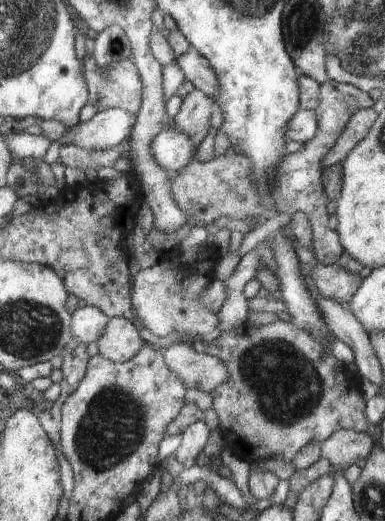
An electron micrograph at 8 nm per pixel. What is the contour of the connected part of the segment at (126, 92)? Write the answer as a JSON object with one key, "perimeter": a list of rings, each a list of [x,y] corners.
{"perimeter":[[[93,54],[84,56],[84,78],[88,88],[88,103],[95,105],[98,110],[124,109],[136,117],[141,107],[142,83],[138,69],[131,57],[122,58],[108,68],[98,68]]]}

